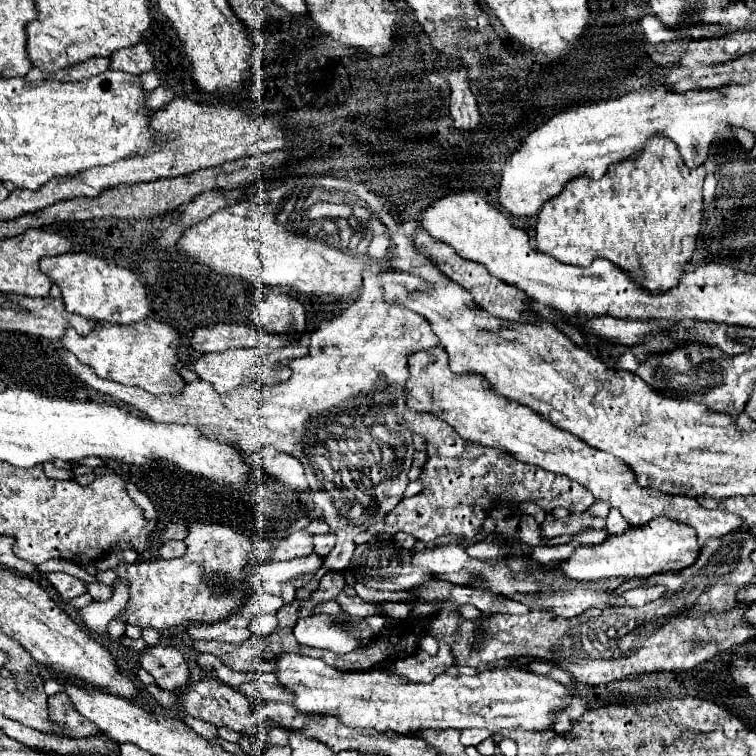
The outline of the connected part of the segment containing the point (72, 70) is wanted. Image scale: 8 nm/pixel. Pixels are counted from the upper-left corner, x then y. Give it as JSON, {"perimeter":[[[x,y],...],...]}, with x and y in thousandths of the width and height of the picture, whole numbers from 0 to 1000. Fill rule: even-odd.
{"perimeter":[[[118,77],[115,82],[91,87],[89,98],[91,98],[91,106],[112,106],[112,103],[123,103],[139,93],[144,93],[144,77]]]}

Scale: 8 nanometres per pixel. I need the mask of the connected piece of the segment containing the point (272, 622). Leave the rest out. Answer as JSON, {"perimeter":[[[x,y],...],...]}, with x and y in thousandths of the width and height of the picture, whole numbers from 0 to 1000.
{"perimeter":[[[353,812],[353,815],[337,815],[332,820],[332,836],[335,839],[345,839],[353,841],[366,831],[366,815],[364,812]]]}

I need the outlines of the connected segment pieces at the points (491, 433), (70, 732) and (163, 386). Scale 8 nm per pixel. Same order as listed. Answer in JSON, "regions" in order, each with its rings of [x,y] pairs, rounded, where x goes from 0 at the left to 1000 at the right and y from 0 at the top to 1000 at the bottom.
{"regions":[[[[586,460],[552,466],[541,471],[541,492],[544,492],[544,500],[538,505],[541,540],[549,542],[573,540],[575,548],[589,558],[594,558],[607,571],[610,579],[628,587],[668,595],[694,614],[708,614],[724,624],[742,627],[771,640],[787,659],[806,664],[808,672],[816,672],[824,680],[824,685],[832,690],[832,696],[853,696],[864,685],[874,683],[874,669],[877,669],[877,675],[885,675],[885,680],[880,677],[882,685],[919,698],[925,709],[925,720],[933,722],[938,712],[954,712],[962,704],[972,701],[972,696],[983,693],[978,683],[964,680],[954,672],[935,675],[919,659],[901,653],[896,656],[874,653],[872,648],[848,646],[840,638],[840,627],[824,611],[819,611],[819,606],[776,590],[755,571],[739,569],[737,563],[724,558],[724,553],[718,553],[716,548],[710,548],[708,542],[692,534],[663,529],[660,524],[655,524],[649,513],[644,513],[639,497],[597,495],[591,481],[591,466]]],[[[70,918],[62,923],[65,939],[67,939],[67,952],[78,955],[86,966],[75,968],[78,974],[86,976],[115,976],[115,974],[128,974],[131,966],[126,966],[126,958],[115,955],[115,950],[110,950],[99,934],[94,934],[94,923],[89,923],[89,918]]],[[[192,421],[171,431],[128,429],[115,444],[104,444],[97,434],[89,434],[81,447],[81,455],[86,463],[97,466],[110,481],[120,484],[134,500],[152,503],[165,511],[189,513],[202,524],[237,521],[245,511],[245,503],[231,487],[237,442],[226,431],[202,421]]]]}

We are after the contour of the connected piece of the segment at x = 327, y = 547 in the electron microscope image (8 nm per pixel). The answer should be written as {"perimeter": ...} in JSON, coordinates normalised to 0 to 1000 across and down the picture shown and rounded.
{"perimeter":[[[425,706],[414,712],[414,728],[422,735],[433,735],[440,728],[440,717],[443,717],[443,706]]]}

